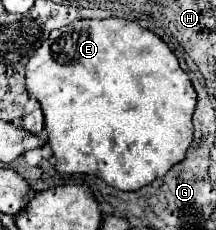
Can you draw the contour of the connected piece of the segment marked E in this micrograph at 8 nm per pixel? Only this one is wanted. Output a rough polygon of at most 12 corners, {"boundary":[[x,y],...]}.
{"boundary":[[128,19],[26,65],[58,173],[120,191],[192,141],[196,91]]}

